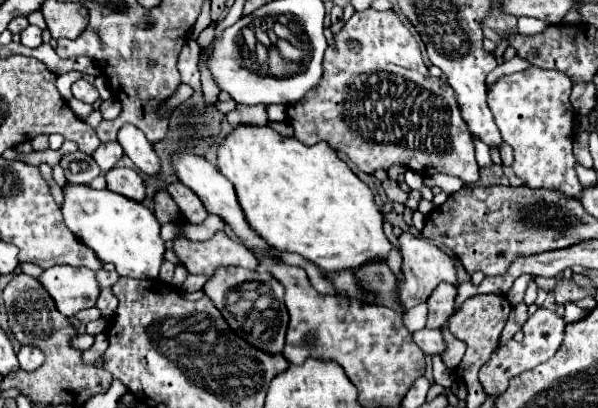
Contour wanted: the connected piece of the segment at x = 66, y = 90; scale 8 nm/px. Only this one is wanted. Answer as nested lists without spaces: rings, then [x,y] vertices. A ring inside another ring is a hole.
[[[70,71],[66,74],[60,75],[56,81],[56,87],[61,95],[61,97],[68,102],[72,97],[71,86],[72,84],[81,79],[83,74],[79,71]]]

